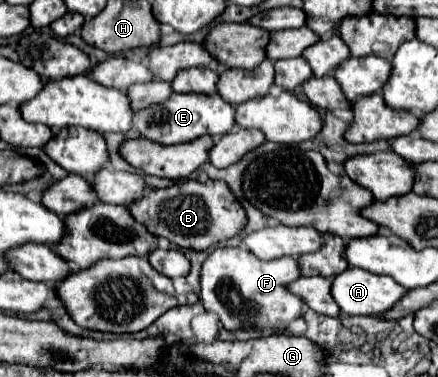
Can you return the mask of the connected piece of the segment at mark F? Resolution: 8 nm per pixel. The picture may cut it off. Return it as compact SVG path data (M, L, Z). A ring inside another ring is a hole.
M216 248L202 264L200 300L208 312L218 314L222 326L228 332L282 332L294 318L304 316L306 312L302 298L288 290L288 284L292 284L300 276L302 274L296 258L286 256L278 260L260 260L244 248ZM234 290L240 296L240 304L234 302Z

